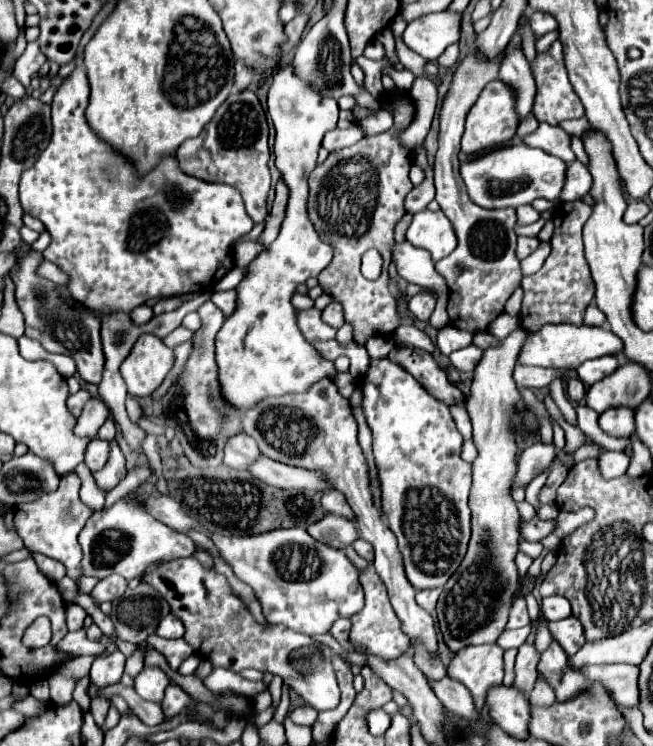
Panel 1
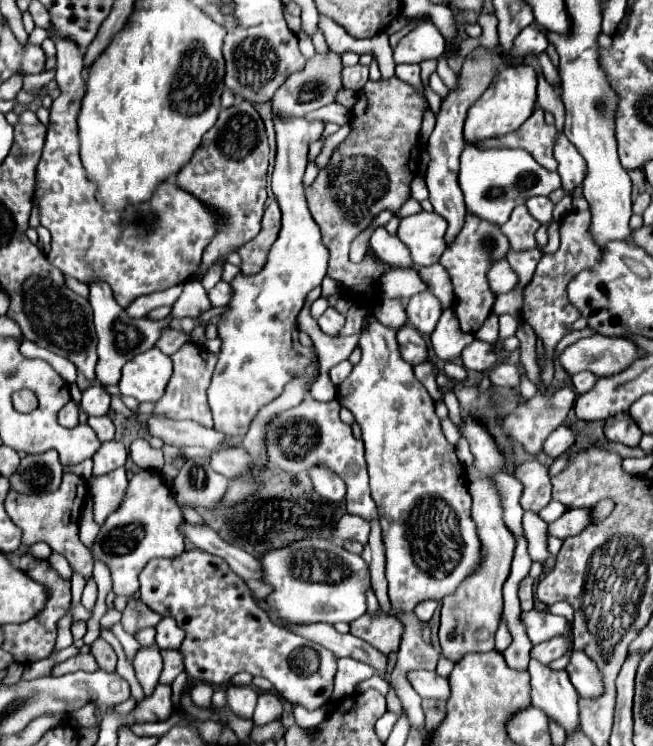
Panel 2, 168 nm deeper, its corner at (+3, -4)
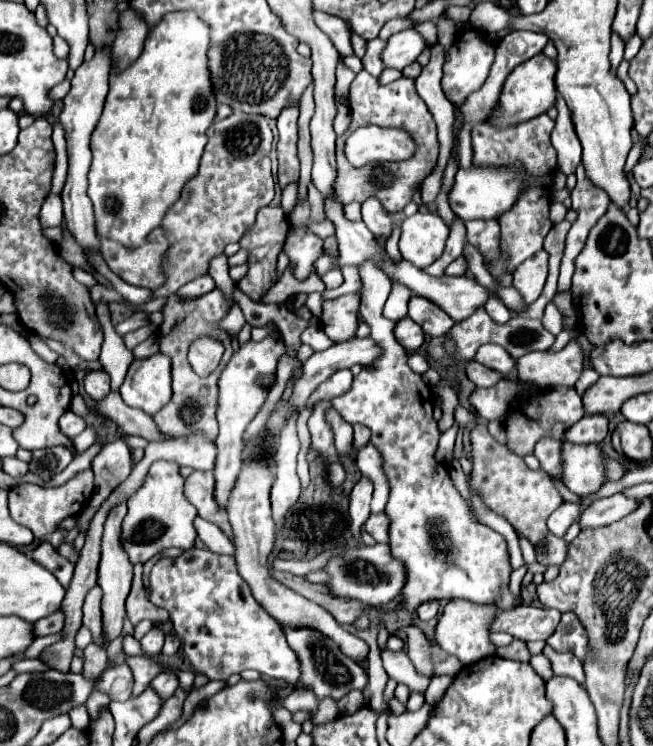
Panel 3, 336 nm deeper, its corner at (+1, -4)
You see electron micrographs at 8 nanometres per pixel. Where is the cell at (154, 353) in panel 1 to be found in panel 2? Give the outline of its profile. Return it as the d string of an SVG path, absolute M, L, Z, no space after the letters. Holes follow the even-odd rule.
M151 348L123 366L119 390L123 396L133 396L139 402L157 402L171 378L171 358L159 348Z

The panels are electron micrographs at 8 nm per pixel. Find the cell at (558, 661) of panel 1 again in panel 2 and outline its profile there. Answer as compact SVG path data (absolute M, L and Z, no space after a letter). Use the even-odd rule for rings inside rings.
M533 659L527 670L531 676L531 704L557 720L565 730L579 728L577 692L567 672L551 670Z

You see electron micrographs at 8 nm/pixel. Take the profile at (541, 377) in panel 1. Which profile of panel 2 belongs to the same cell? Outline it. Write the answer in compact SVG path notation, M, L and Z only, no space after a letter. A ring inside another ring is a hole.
M501 364L497 368L491 370L489 374L491 382L495 386L503 386L503 388L519 388L521 378L523 378L523 370L519 366L511 366L511 364Z

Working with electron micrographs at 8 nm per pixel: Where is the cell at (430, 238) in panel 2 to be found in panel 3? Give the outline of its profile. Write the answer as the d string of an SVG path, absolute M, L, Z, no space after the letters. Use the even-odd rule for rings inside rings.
M421 210L403 220L399 252L403 260L417 264L417 268L427 268L441 256L447 236L447 224L435 212Z

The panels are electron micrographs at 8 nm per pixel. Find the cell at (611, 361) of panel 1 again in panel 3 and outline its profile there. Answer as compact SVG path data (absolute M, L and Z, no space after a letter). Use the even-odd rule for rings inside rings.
M585 368L583 374L581 374L581 378L577 380L577 384L575 384L573 388L575 388L579 394L583 394L583 392L585 392L585 390L587 390L587 388L597 380L597 378L599 378L599 374L593 372L593 368Z

